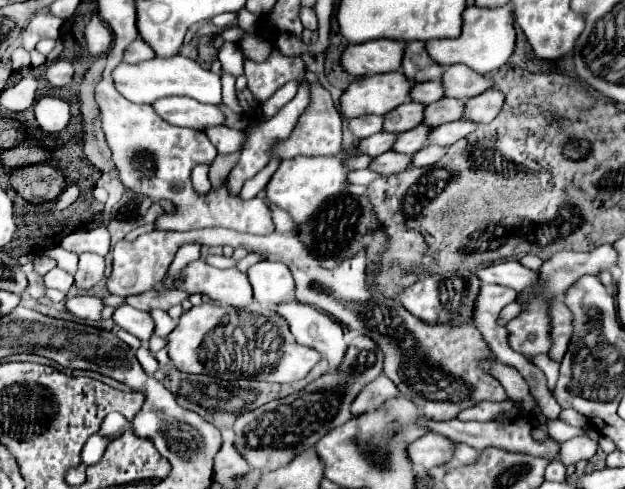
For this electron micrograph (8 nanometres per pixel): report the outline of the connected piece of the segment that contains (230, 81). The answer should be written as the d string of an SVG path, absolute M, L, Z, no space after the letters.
M222 74L222 102L224 102L224 106L228 106L232 112L242 114L244 110L242 110L242 106L240 106L240 102L238 102L238 98L236 98L234 82L236 82L236 80L234 80L232 76Z

